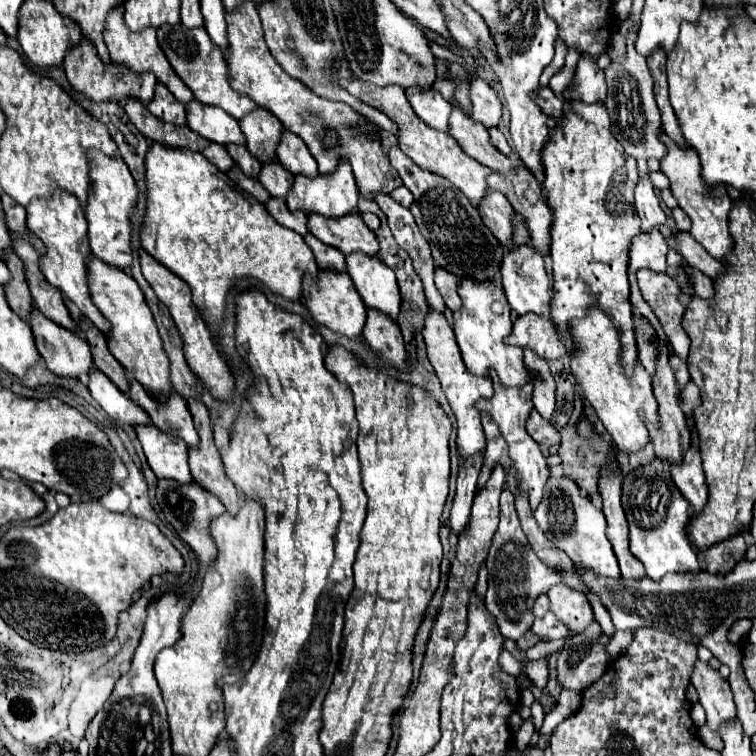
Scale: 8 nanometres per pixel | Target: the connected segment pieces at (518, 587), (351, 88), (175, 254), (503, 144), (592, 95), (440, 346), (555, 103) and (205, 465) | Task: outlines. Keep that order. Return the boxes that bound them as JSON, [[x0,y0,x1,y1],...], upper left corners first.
[[485,489,561,641],[339,79,491,205],[139,143,319,331],[489,129,511,155],[563,55,607,103],[423,309,493,457],[535,87,565,119],[187,399,239,513]]

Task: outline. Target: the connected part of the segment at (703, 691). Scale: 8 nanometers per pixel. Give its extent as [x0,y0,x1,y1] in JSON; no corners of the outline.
[691,659,735,731]

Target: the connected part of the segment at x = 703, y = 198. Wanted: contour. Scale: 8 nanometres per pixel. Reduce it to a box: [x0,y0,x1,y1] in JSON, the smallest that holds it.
[659,131,733,261]

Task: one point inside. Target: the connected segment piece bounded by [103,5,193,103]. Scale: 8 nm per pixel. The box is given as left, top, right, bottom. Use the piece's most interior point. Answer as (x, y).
(138, 50)

